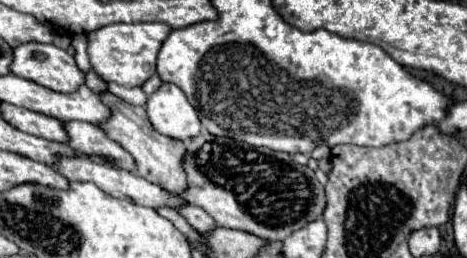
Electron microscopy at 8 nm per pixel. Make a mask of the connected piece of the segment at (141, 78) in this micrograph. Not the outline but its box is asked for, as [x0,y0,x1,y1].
[88,22,172,88]

